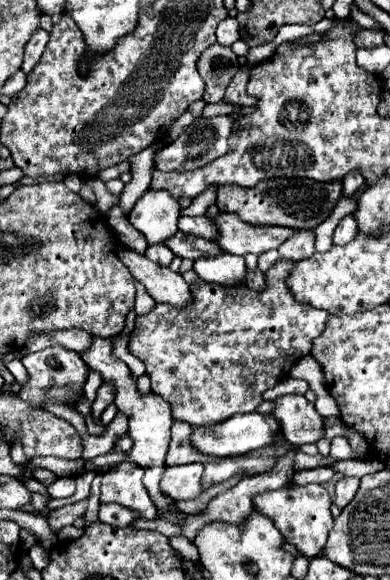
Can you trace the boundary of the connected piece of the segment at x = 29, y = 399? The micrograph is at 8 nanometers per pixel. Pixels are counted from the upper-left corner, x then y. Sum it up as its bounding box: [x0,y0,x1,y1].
[17,348,89,408]

